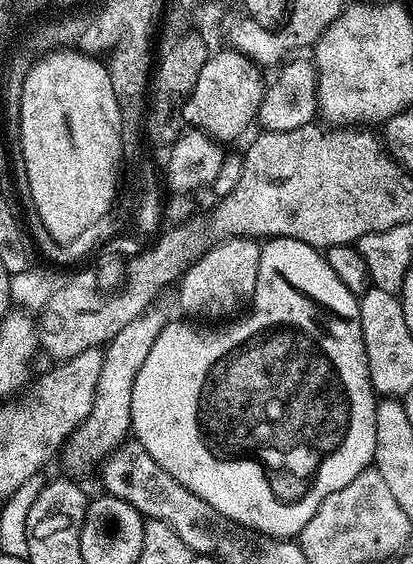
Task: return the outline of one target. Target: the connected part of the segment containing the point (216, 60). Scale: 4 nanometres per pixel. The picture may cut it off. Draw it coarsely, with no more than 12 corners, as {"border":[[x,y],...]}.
{"border":[[235,48],[213,53],[182,107],[217,140],[257,121],[261,67]]}

